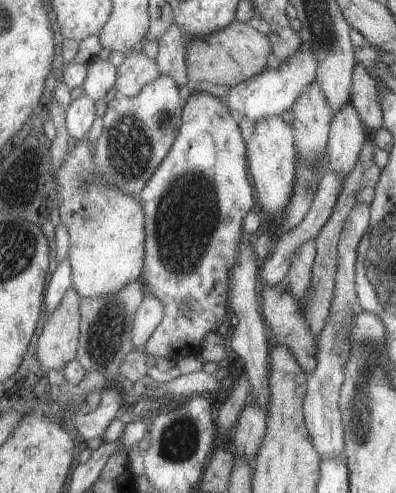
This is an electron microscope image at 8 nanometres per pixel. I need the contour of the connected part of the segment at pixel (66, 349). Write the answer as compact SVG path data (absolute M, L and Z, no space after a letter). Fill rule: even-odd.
M74 289L67 290L61 304L55 308L51 316L46 316L43 331L37 344L37 360L47 372L64 371L69 362L76 359L80 338L80 296Z

